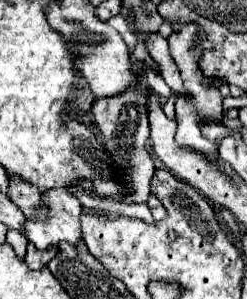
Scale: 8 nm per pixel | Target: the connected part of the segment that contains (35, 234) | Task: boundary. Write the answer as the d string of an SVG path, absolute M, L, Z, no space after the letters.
M49 190L43 194L43 202L49 206L49 222L25 222L25 236L35 248L47 250L59 242L81 242L79 216L83 214L81 202L67 190Z

